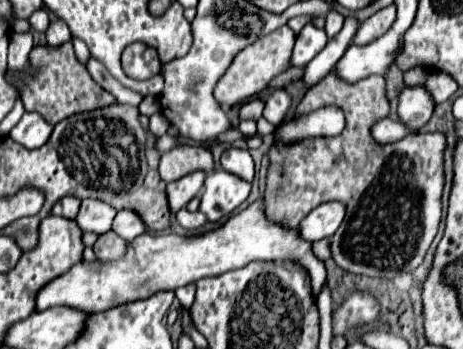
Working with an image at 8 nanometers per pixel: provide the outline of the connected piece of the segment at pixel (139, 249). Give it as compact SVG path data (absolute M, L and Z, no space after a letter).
M262 200L252 202L246 210L226 220L220 228L198 234L198 236L138 236L126 256L114 262L78 262L70 272L54 278L42 292L38 292L36 310L46 310L52 306L72 306L84 312L104 312L108 308L128 304L134 300L150 298L160 290L176 290L180 286L192 284L204 276L220 276L230 270L244 268L254 260L292 260L304 266L312 278L314 296L320 292L326 280L324 262L312 252L312 242L300 236L298 228L288 228L266 216Z

